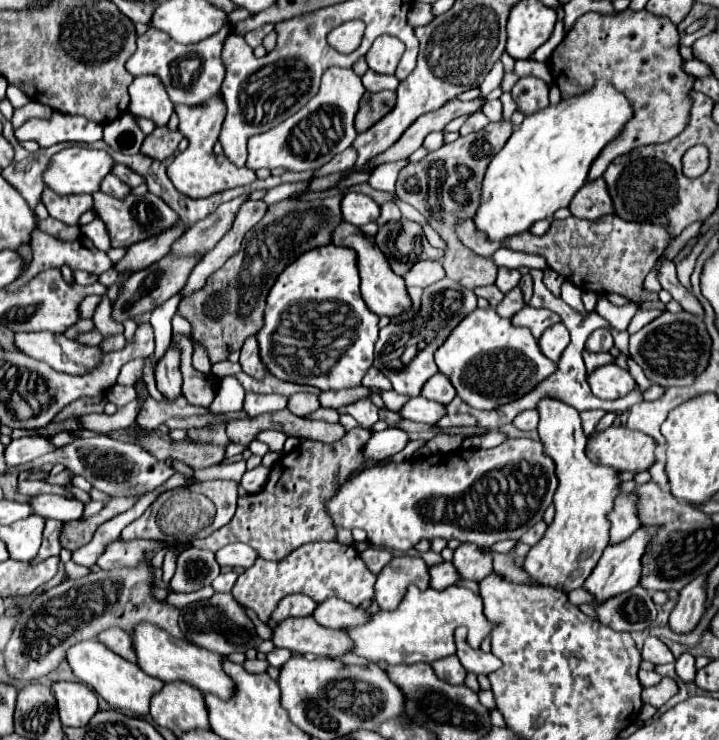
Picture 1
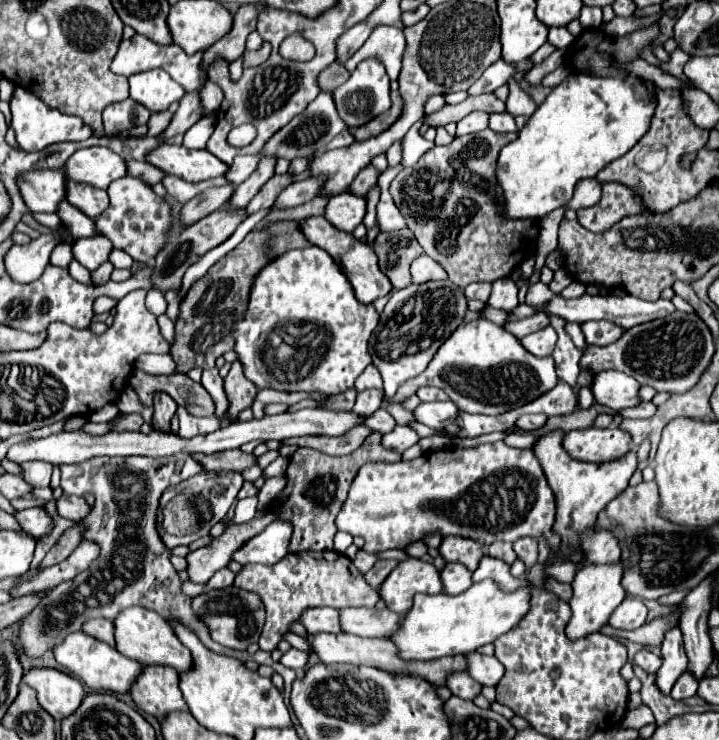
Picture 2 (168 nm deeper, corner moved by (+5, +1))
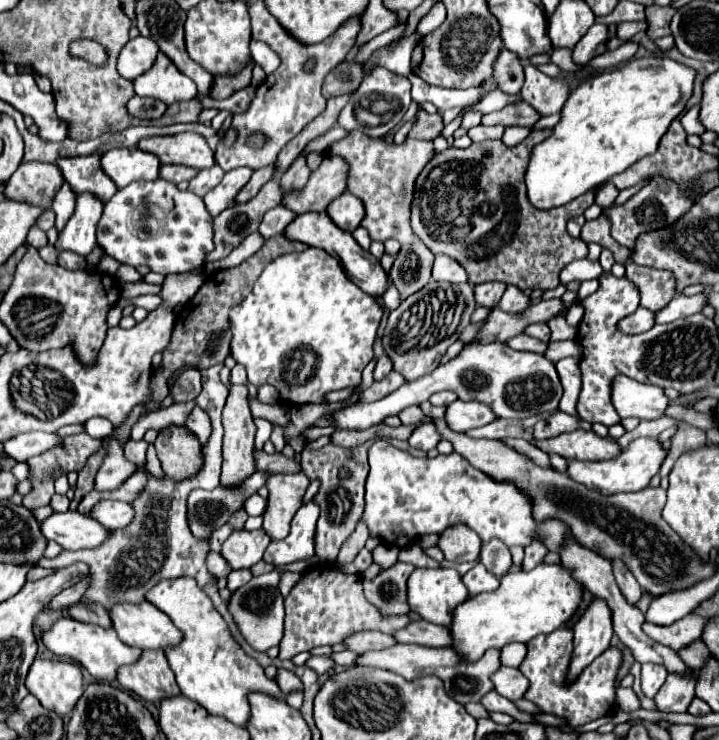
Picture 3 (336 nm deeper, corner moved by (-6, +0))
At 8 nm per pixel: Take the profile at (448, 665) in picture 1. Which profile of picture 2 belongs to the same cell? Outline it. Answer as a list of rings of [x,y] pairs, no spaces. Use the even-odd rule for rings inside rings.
[[[466,672],[448,676],[448,688],[452,690],[454,696],[458,696],[462,700],[474,700],[482,692],[482,686],[476,684],[476,680],[472,680]]]

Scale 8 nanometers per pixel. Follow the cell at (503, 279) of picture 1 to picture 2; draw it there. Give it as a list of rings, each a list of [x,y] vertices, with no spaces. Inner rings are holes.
[[[512,278],[498,280],[492,284],[492,294],[488,298],[488,306],[500,310],[512,310],[518,306],[518,288]]]

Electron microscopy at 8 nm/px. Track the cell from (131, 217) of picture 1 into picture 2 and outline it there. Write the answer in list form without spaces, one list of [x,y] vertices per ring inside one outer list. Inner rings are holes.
[[[66,178],[66,198],[88,218],[96,218],[100,216],[100,212],[104,212],[104,208],[108,208],[106,190],[100,190],[82,182],[74,182],[70,178]]]

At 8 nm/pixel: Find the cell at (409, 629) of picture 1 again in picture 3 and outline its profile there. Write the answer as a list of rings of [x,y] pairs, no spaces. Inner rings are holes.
[[[541,563],[533,571],[507,573],[505,577],[501,577],[501,585],[495,591],[479,593],[459,603],[457,609],[453,611],[453,621],[447,629],[451,633],[451,641],[455,641],[453,645],[455,653],[459,653],[459,657],[467,657],[467,661],[477,661],[487,649],[501,649],[503,645],[513,643],[513,641],[527,643],[535,635],[551,633],[559,629],[573,617],[579,601],[581,601],[581,585],[571,577],[571,573],[563,569],[561,565]]]

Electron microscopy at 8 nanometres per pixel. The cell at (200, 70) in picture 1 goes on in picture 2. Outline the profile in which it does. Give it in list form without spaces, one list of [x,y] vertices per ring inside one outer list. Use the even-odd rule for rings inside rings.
[[[134,34],[130,40],[122,40],[114,60],[112,60],[112,66],[110,70],[114,74],[122,74],[122,76],[132,76],[132,74],[138,74],[138,72],[146,72],[146,70],[152,70],[152,68],[164,68],[176,82],[180,82],[186,92],[190,90],[196,90],[202,82],[204,82],[204,74],[200,70],[200,60],[202,60],[202,54],[204,52],[196,52],[196,56],[188,56],[180,46],[172,44],[172,46],[158,46],[154,44],[152,40],[148,40],[146,36],[142,34]]]

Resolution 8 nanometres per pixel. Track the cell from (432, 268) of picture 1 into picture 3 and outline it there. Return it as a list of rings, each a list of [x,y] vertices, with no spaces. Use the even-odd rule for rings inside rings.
[[[437,255],[433,263],[433,279],[447,281],[447,283],[465,283],[467,273],[465,269],[447,255]]]

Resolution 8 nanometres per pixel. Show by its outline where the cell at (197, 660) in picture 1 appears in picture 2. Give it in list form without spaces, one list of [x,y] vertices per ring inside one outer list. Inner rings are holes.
[[[132,606],[122,610],[116,620],[114,620],[114,632],[116,632],[116,648],[120,654],[138,660],[140,664],[168,664],[176,668],[178,672],[184,672],[192,666],[190,652],[180,644],[176,634],[172,632],[170,624],[156,612],[142,608],[142,606]]]

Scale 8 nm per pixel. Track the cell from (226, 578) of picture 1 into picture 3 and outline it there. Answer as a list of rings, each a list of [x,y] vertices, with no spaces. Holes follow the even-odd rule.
[[[239,569],[239,571],[231,571],[227,575],[227,587],[229,591],[237,591],[241,585],[245,585],[251,579],[251,571],[249,569]]]

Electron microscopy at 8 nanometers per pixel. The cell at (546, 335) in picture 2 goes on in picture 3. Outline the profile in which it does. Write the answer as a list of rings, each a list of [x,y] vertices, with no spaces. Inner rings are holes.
[[[521,333],[519,337],[513,337],[513,339],[509,339],[509,341],[507,341],[507,345],[509,345],[511,349],[517,349],[517,351],[533,351],[533,353],[545,353],[549,343],[543,343],[543,341],[535,339],[535,337],[529,337],[529,335]]]

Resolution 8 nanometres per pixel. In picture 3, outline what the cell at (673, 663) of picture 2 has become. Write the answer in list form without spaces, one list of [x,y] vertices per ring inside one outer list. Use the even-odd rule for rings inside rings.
[[[669,673],[667,681],[655,695],[655,703],[659,711],[687,711],[691,699],[695,697],[695,681],[691,681],[691,673]]]

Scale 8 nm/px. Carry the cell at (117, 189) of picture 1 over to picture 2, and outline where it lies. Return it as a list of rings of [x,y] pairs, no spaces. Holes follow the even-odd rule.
[[[124,176],[120,180],[114,180],[108,186],[108,196],[110,196],[110,206],[98,218],[94,218],[96,232],[100,236],[106,236],[114,244],[114,248],[130,254],[136,262],[142,264],[154,262],[160,250],[168,244],[168,232],[174,224],[170,204],[158,194],[154,194],[150,184],[134,176]]]

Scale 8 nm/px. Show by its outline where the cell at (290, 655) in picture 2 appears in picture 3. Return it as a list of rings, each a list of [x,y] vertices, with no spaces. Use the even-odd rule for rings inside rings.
[[[311,657],[307,661],[307,667],[311,667],[317,675],[323,675],[333,667],[333,661],[331,661],[331,657]]]

